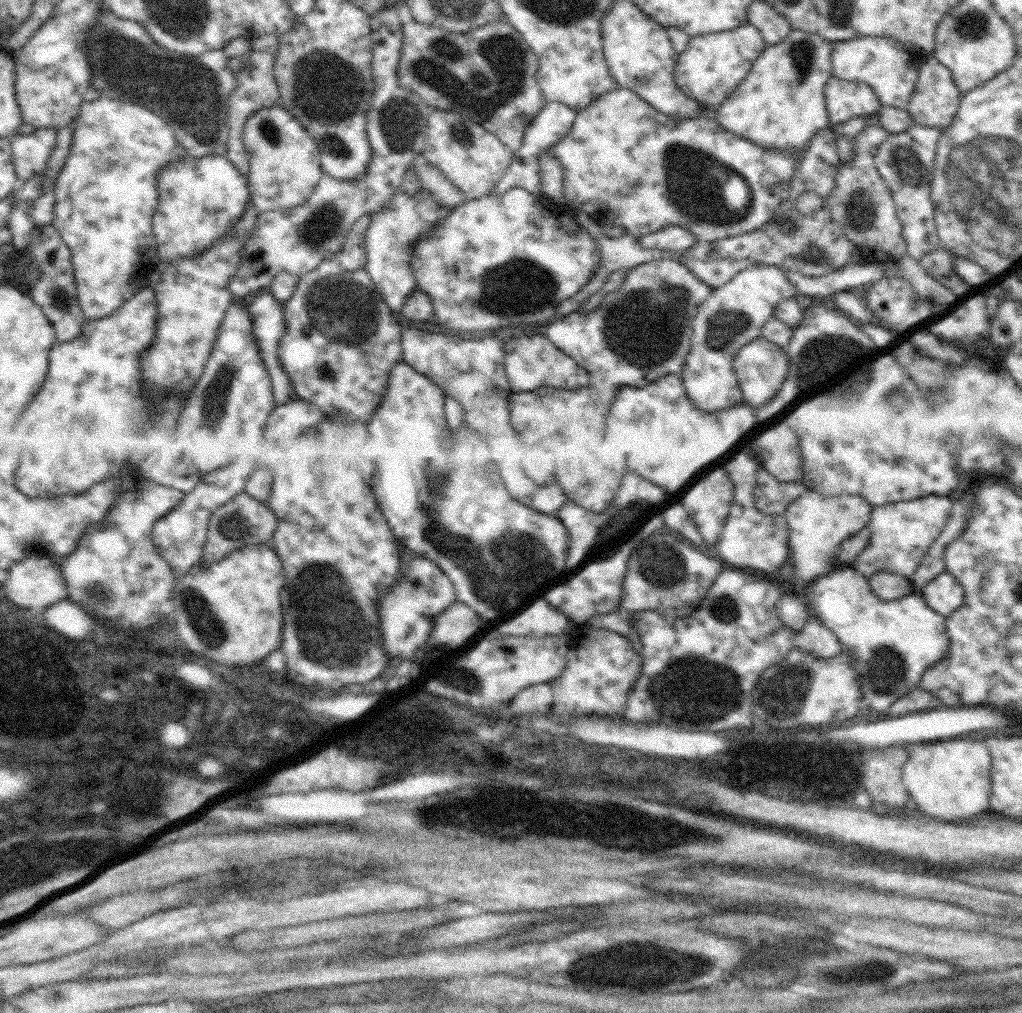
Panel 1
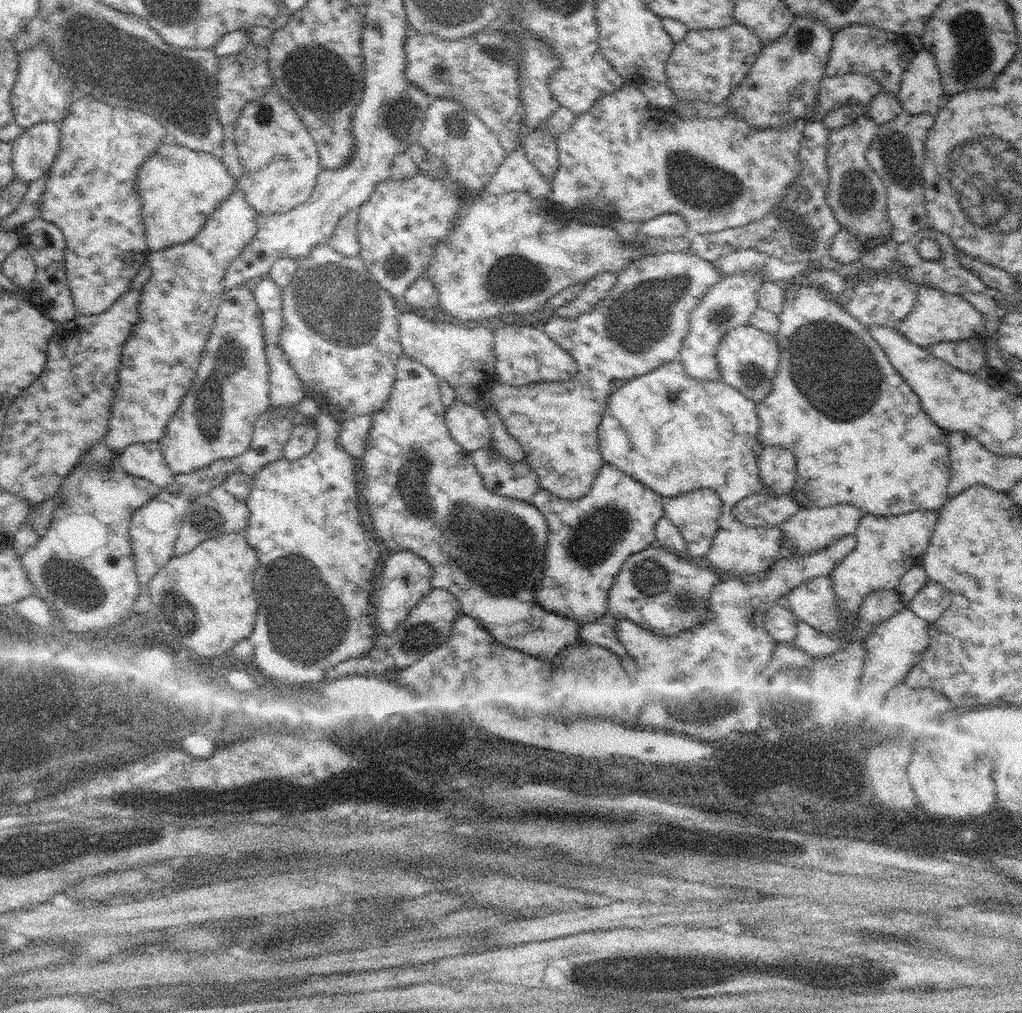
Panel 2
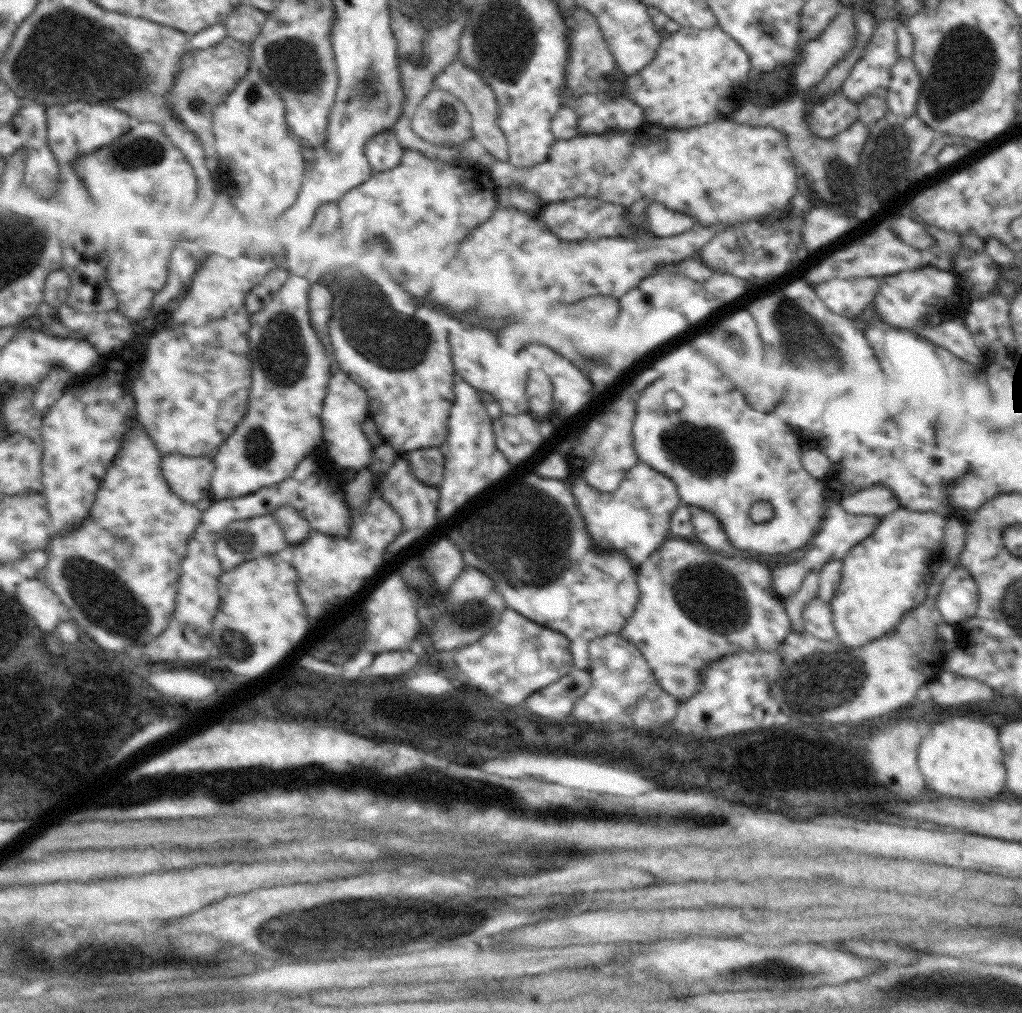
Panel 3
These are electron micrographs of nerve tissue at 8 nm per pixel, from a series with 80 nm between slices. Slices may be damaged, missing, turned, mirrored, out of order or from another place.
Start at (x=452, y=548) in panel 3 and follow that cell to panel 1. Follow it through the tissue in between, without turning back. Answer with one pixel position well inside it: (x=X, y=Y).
(x=407, y=614)

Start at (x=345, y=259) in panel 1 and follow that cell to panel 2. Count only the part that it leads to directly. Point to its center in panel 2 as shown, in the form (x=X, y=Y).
(x=344, y=240)

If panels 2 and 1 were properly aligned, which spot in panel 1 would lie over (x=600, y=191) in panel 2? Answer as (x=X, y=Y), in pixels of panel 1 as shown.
(x=604, y=196)

